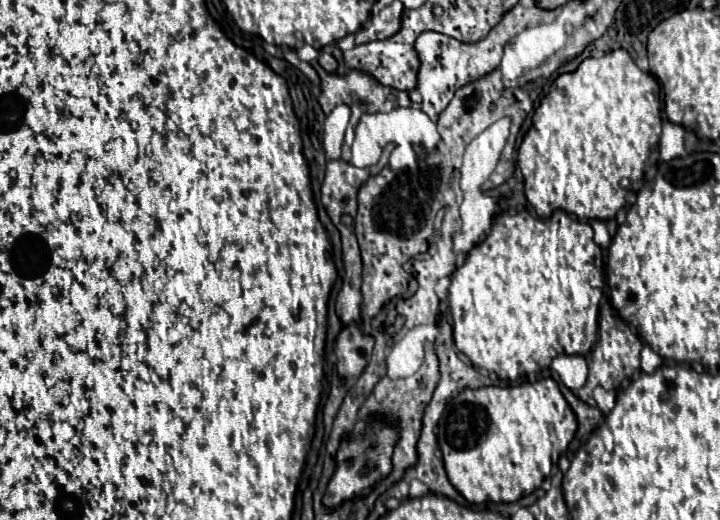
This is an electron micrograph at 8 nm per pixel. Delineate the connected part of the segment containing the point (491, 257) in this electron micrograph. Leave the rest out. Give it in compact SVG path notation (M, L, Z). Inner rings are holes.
M517 211L517 213L501 213L491 231L487 233L487 237L477 243L465 257L461 267L455 267L455 271L451 273L451 285L449 285L449 311L453 317L453 339L455 345L461 353L465 353L469 357L469 361L479 367L485 369L489 373L495 373L497 377L505 379L505 381L515 381L524 375L537 374L545 367L551 365L553 357L557 355L585 355L589 353L589 349L593 347L593 343L597 341L597 327L599 327L599 301L603 295L603 251L601 247L593 241L593 229L589 223L579 221L577 217L569 215L567 211L555 211L551 217L541 219L541 217L533 217L527 211Z

